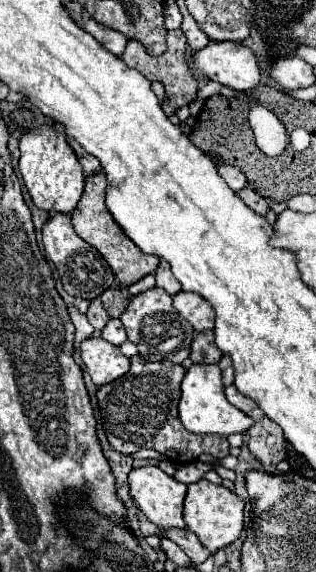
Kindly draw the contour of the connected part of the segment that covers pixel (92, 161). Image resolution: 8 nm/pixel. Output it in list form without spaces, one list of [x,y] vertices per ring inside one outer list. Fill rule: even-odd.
[[[70,139],[70,147],[72,147],[72,151],[76,153],[76,157],[78,157],[80,165],[84,167],[84,173],[86,173],[86,175],[92,175],[92,173],[100,171],[100,163],[98,163],[98,159],[96,159],[94,155],[86,153],[86,151],[80,147],[80,143],[78,143],[78,141]]]

